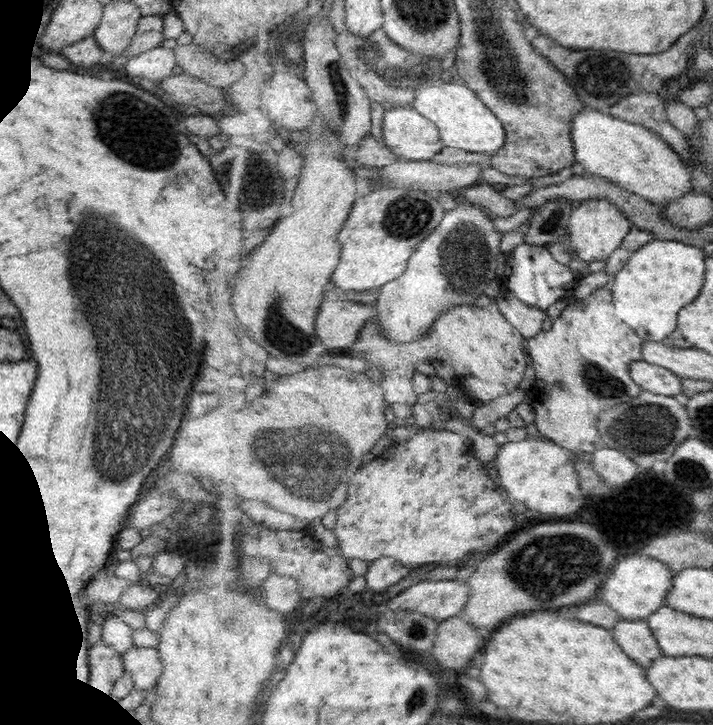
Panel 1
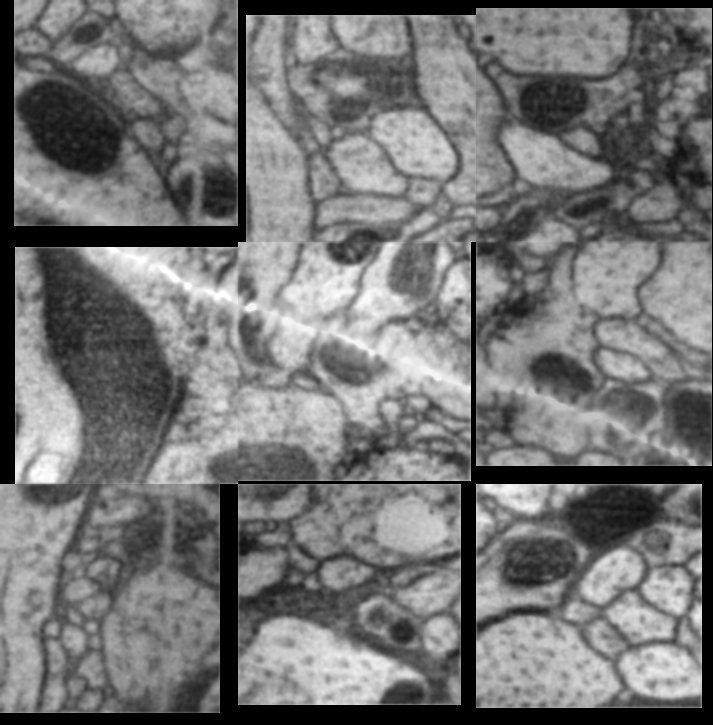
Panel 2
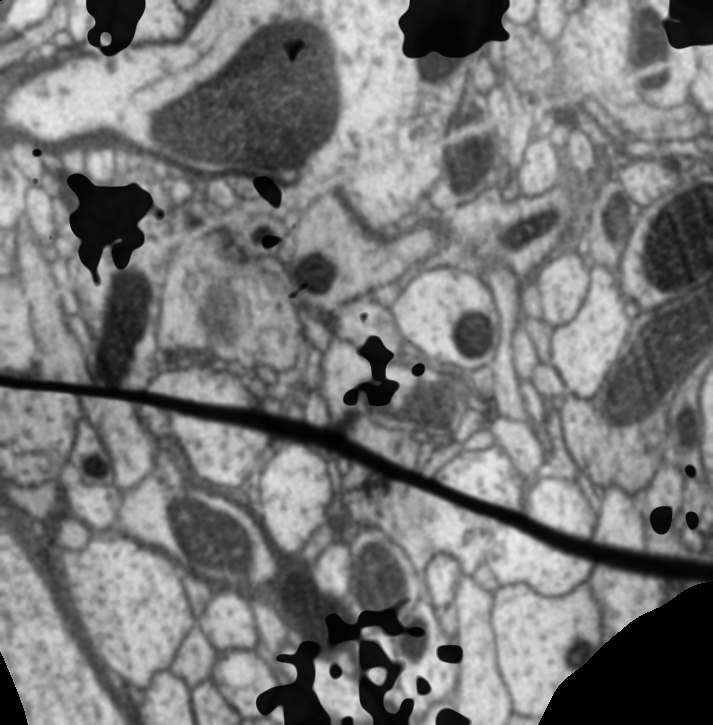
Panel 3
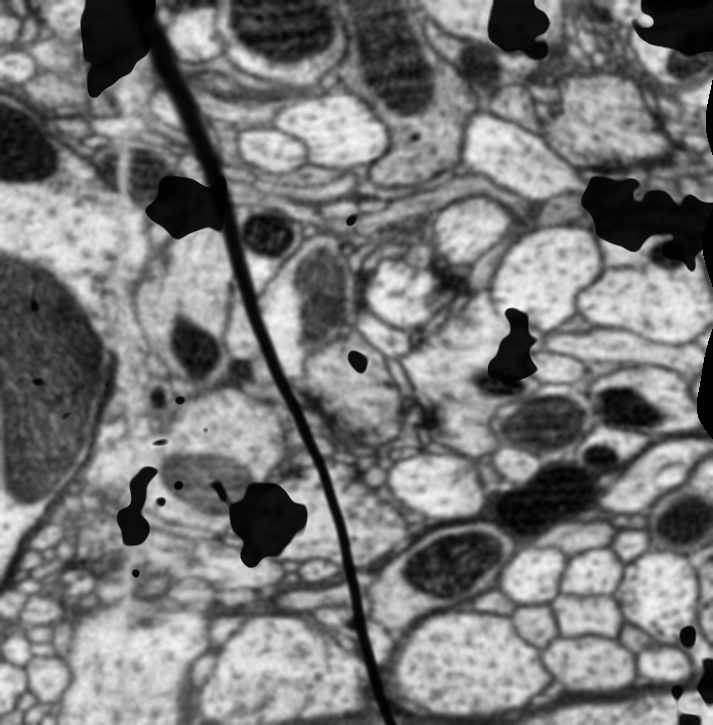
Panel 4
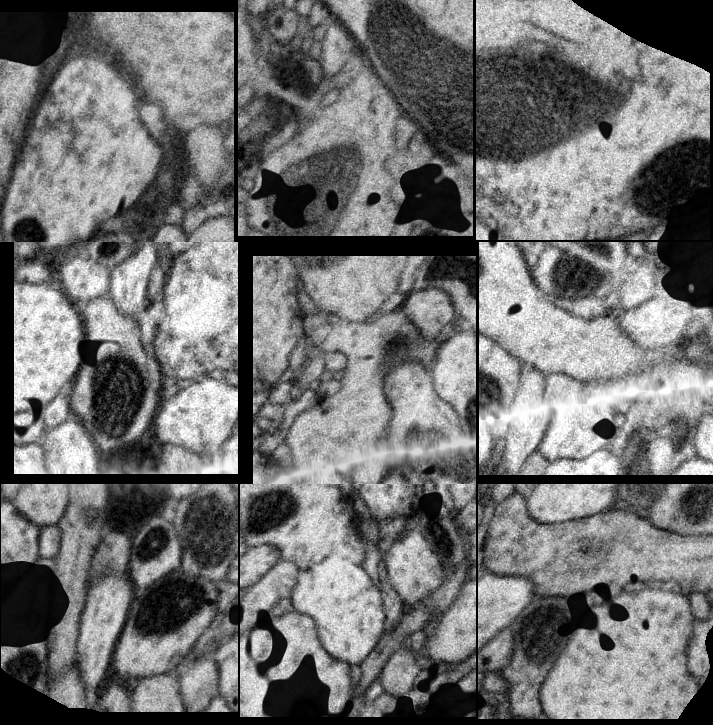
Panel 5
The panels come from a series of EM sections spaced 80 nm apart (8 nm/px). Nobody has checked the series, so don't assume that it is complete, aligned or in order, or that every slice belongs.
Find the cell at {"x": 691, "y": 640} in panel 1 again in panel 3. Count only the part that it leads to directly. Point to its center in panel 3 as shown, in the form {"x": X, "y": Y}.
{"x": 215, "y": 722}

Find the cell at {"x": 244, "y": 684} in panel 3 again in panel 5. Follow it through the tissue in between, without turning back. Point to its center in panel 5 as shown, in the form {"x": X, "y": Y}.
{"x": 41, "y": 503}

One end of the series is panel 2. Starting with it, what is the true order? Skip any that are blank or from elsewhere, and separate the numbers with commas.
2, 5, 1, 4, 3

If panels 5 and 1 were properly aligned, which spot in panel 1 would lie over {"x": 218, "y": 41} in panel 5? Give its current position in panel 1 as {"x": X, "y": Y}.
{"x": 187, "y": 626}

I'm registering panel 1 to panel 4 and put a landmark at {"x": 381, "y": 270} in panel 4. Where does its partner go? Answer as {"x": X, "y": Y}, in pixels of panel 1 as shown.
{"x": 524, "y": 253}

